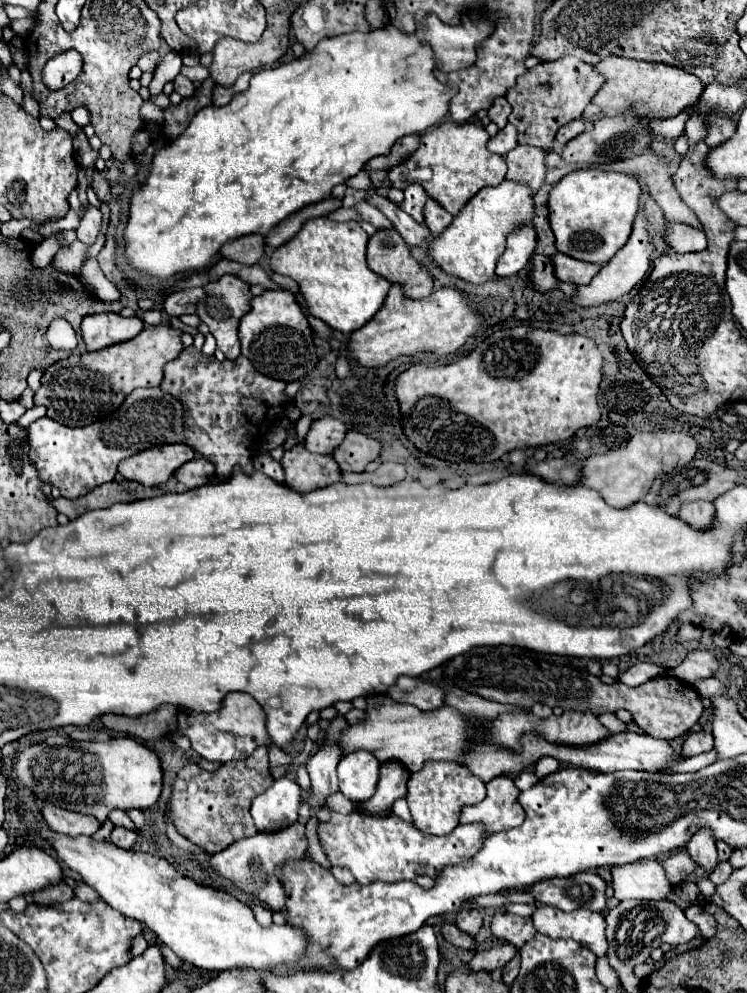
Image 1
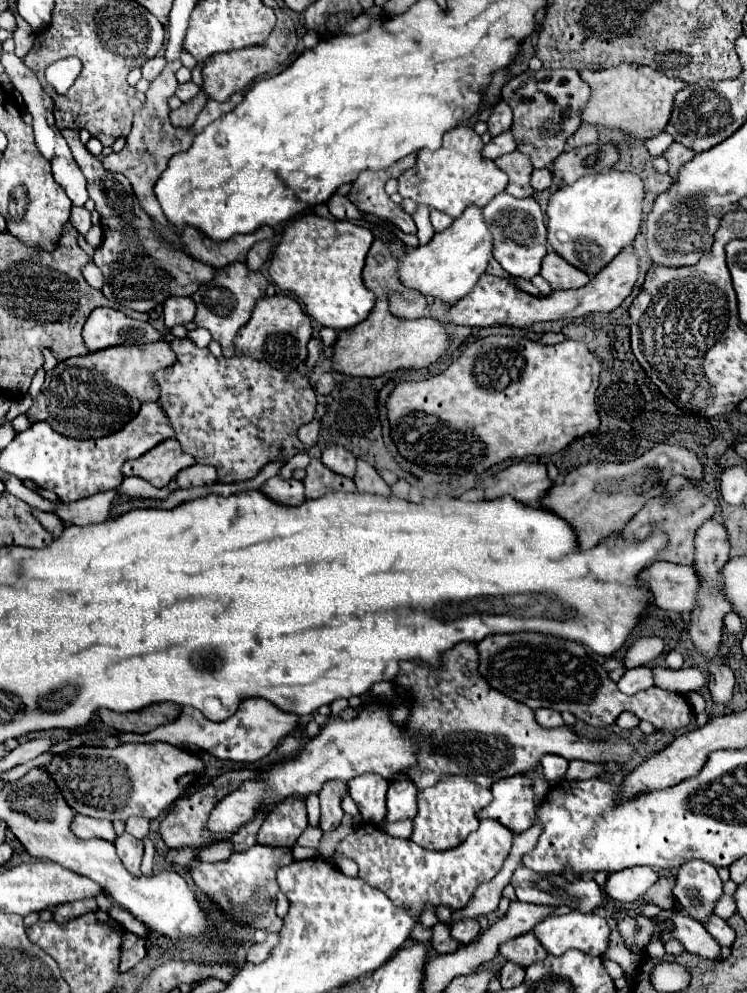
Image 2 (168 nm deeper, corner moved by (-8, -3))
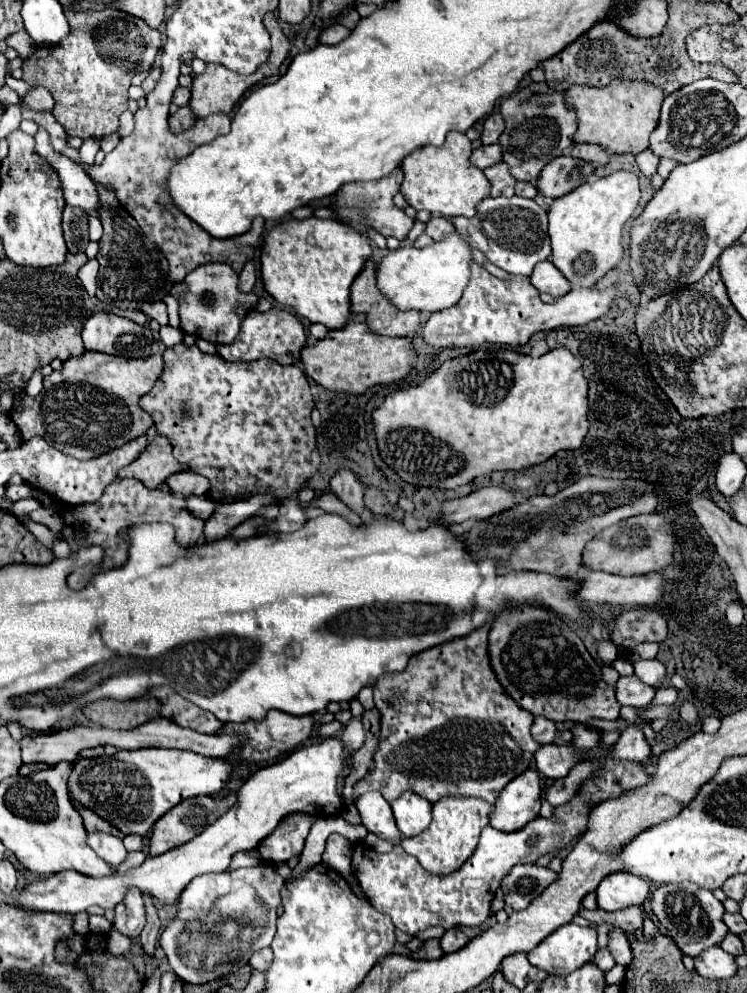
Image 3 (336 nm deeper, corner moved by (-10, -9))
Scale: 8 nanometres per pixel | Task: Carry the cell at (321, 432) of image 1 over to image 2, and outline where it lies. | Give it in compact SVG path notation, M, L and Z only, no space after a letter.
M340 445L326 447L322 453L322 463L330 471L344 475L344 477L354 477L354 473L356 473L356 457Z

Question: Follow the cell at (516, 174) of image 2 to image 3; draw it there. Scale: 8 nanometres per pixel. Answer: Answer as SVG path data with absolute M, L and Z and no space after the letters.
M504 161L496 163L494 167L484 169L484 175L492 183L492 197L500 197L500 195L514 197L516 195L516 191L514 191L516 179L512 179L512 175L508 171L508 165Z

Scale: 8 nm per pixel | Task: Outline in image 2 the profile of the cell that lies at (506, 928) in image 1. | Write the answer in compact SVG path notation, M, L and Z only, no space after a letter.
M526 933L524 937L516 937L514 941L504 943L500 947L500 955L526 969L536 961L544 961L548 953L542 949L542 945L538 945L538 939L534 939L532 933Z

